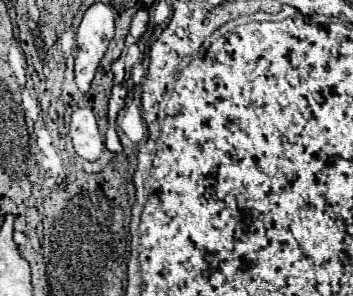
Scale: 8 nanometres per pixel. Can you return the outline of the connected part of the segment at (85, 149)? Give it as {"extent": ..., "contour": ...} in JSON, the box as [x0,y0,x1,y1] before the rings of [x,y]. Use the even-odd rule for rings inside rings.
{"extent":[69,107,103,161],"contour":[[[79,107],[71,115],[69,123],[69,135],[73,139],[75,151],[87,159],[87,161],[97,161],[99,155],[103,153],[103,139],[97,127],[97,119],[89,107]]]}

